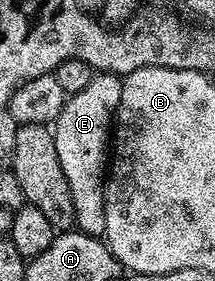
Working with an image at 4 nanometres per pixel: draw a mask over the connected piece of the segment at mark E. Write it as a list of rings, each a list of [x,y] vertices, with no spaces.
[[[98,73],[83,88],[83,92],[70,94],[65,99],[63,112],[59,112],[51,129],[55,136],[55,152],[59,152],[59,164],[63,168],[63,176],[67,176],[67,188],[71,188],[71,200],[75,204],[75,226],[84,234],[96,236],[105,232],[105,184],[107,181],[107,151],[111,146],[111,127],[121,99],[122,79],[115,74]]]

